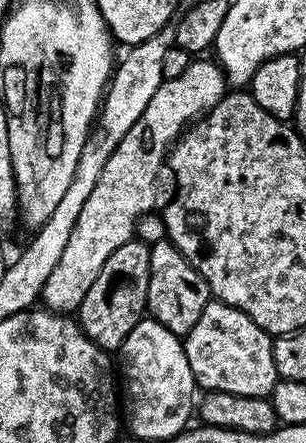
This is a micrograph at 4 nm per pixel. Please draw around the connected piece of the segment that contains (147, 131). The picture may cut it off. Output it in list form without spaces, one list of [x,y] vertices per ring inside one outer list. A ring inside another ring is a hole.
[[[192,60],[177,79],[164,79],[142,116],[135,121],[106,161],[93,192],[87,197],[77,223],[70,232],[70,240],[66,243],[62,258],[45,282],[42,302],[47,309],[66,315],[79,311],[82,296],[90,292],[90,284],[94,284],[110,252],[133,241],[136,223],[153,209],[152,205],[156,202],[156,177],[160,169],[165,169],[169,147],[191,123],[215,108],[229,93],[230,85],[219,62],[198,61]]]

